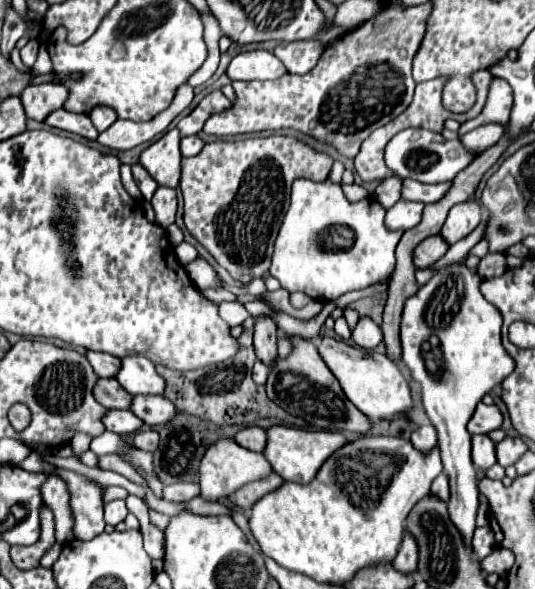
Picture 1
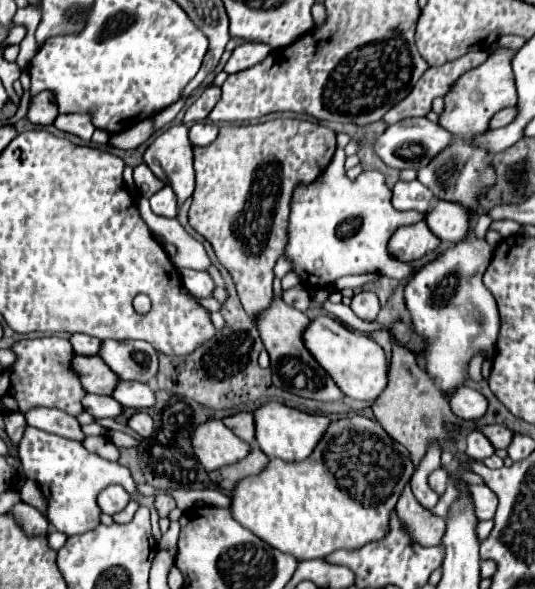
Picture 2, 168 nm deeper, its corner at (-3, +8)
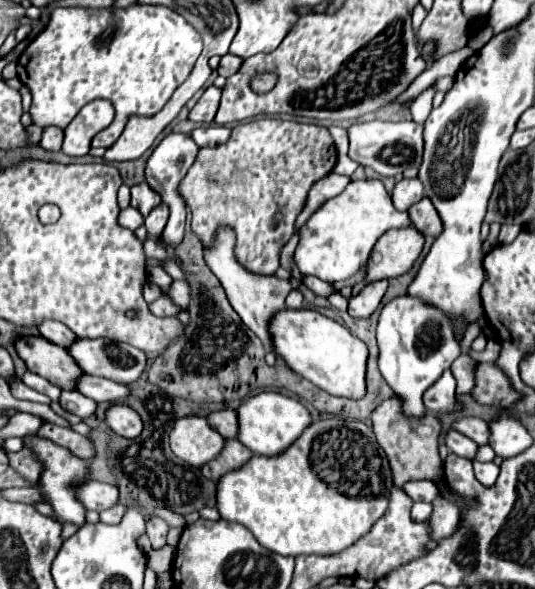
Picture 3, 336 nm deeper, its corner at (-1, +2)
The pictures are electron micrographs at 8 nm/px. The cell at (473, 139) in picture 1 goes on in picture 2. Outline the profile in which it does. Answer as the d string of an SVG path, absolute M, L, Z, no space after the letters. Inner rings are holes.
M513 106L513 108L505 108L505 110L497 112L497 114L493 116L493 120L491 120L491 128L503 128L503 126L511 124L511 122L515 120L517 112L519 112L517 106Z

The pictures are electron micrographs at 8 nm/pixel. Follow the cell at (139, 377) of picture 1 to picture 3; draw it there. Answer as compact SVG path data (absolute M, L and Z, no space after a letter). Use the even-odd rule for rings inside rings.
M77 338L69 348L69 354L83 372L121 384L133 384L147 368L147 356L143 350L107 338Z

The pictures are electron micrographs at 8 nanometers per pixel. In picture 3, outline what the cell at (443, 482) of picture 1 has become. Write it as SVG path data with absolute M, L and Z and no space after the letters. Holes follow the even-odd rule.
M415 480L403 486L403 490L419 502L433 502L439 496L439 488L433 480Z

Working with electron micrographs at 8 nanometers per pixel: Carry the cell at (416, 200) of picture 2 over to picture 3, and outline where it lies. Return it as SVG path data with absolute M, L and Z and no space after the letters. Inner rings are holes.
M403 178L393 188L393 204L399 212L407 212L407 208L411 208L411 204L415 204L415 200L421 198L423 198L423 184L417 178L413 180Z

